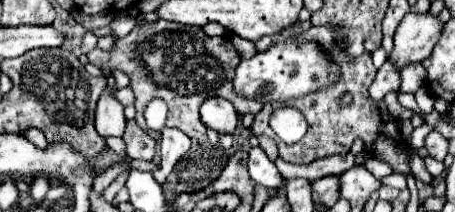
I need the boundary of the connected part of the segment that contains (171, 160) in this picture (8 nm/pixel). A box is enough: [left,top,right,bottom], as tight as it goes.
[151,129,191,185]

